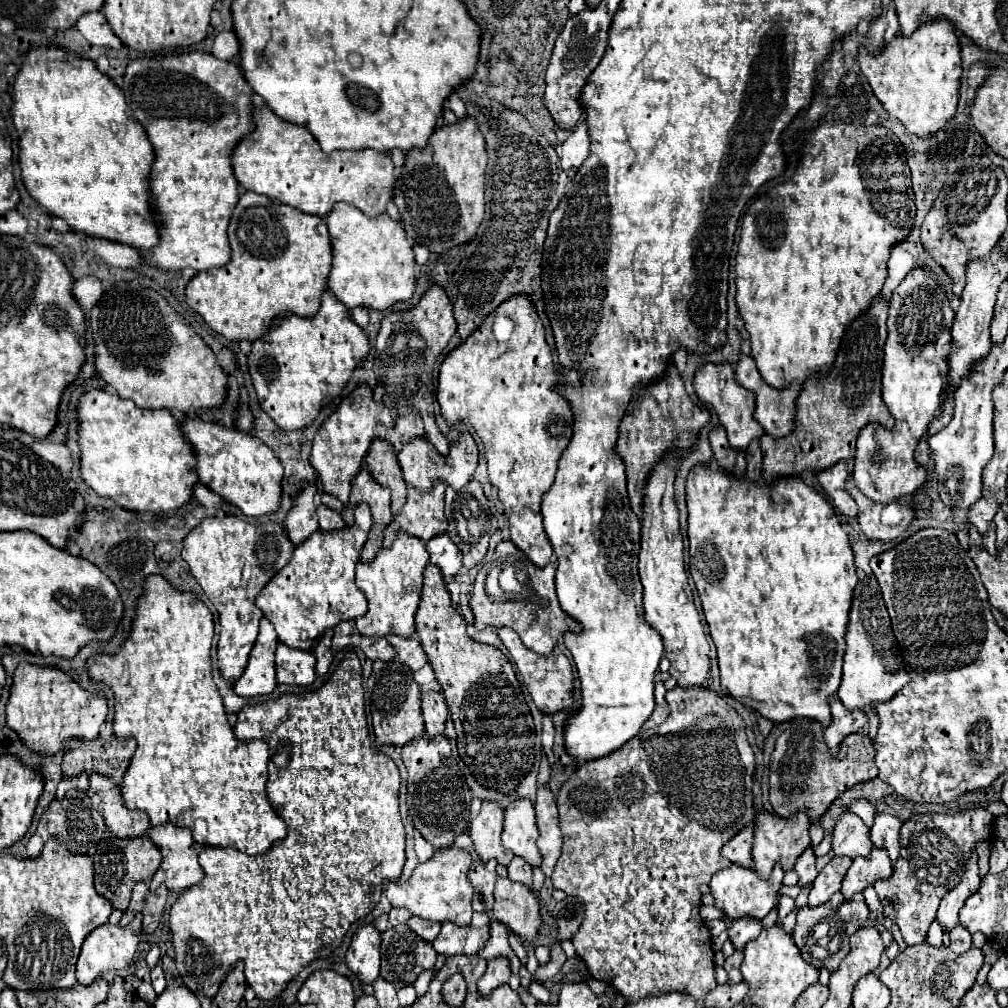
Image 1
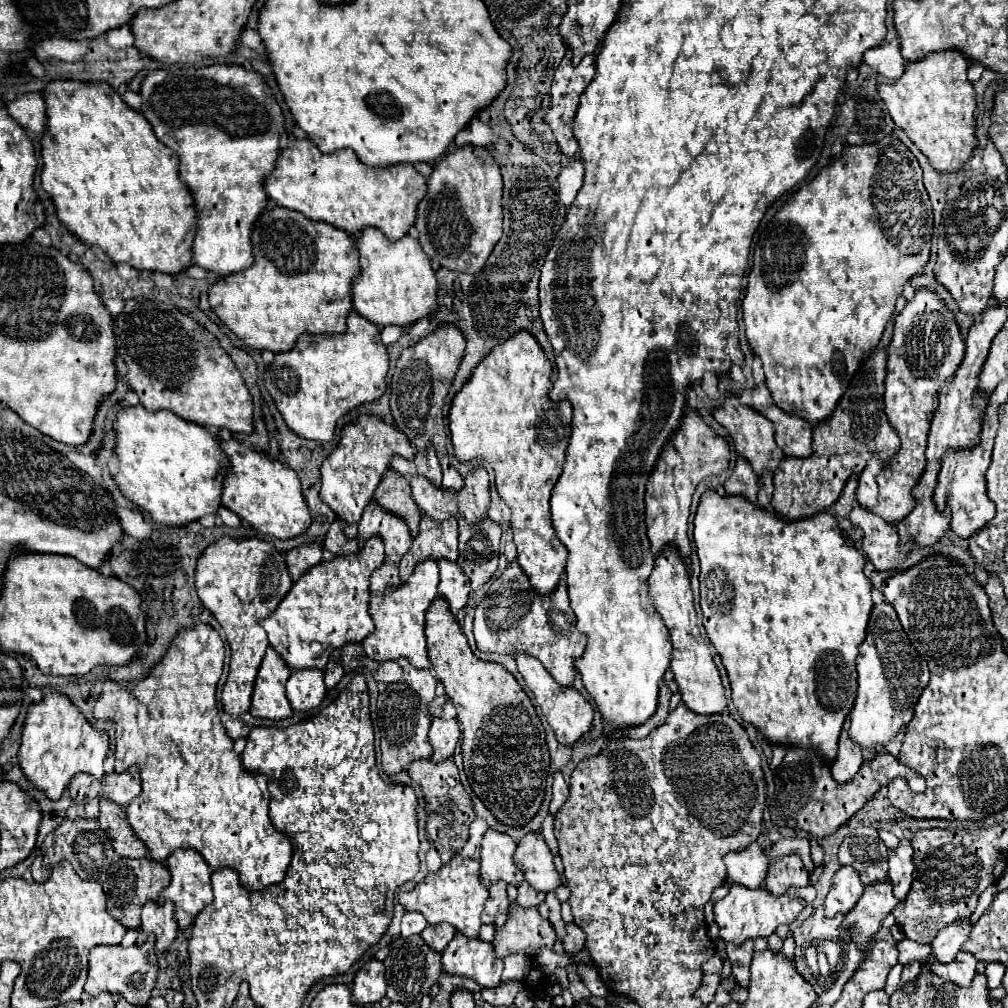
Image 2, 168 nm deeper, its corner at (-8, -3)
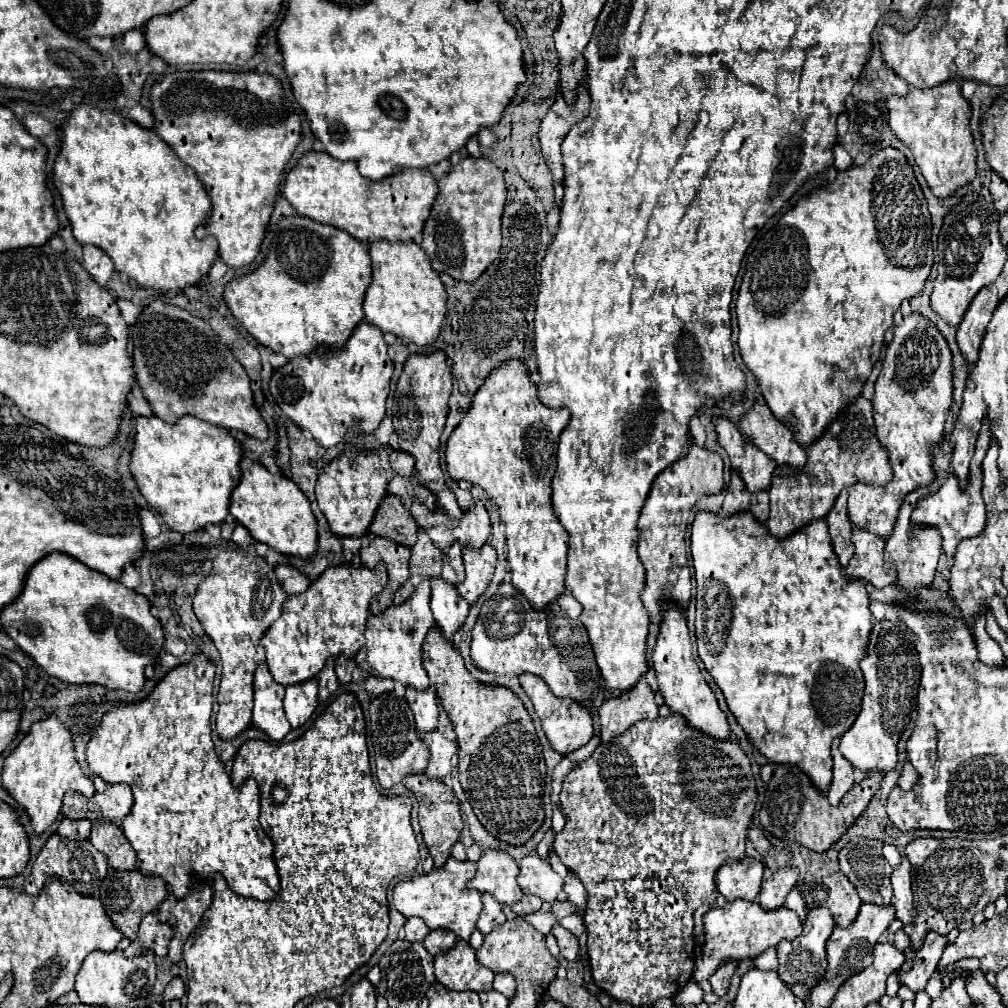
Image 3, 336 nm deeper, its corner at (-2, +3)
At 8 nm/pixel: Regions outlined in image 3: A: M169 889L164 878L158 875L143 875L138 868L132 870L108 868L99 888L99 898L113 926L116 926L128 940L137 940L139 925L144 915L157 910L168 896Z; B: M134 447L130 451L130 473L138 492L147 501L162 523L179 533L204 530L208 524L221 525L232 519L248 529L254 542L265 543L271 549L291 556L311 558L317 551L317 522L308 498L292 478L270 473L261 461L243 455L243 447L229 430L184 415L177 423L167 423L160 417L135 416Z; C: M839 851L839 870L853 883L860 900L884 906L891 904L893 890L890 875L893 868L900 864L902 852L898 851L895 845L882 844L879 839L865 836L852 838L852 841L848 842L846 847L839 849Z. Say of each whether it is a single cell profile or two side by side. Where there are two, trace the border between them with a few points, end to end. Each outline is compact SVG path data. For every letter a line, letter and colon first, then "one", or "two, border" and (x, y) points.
A: one
B: two, border (243, 455), (239, 461), (239, 481), (230, 493), (228, 503), (229, 516)
C: two, border (883, 844), (882, 854), (893, 867)

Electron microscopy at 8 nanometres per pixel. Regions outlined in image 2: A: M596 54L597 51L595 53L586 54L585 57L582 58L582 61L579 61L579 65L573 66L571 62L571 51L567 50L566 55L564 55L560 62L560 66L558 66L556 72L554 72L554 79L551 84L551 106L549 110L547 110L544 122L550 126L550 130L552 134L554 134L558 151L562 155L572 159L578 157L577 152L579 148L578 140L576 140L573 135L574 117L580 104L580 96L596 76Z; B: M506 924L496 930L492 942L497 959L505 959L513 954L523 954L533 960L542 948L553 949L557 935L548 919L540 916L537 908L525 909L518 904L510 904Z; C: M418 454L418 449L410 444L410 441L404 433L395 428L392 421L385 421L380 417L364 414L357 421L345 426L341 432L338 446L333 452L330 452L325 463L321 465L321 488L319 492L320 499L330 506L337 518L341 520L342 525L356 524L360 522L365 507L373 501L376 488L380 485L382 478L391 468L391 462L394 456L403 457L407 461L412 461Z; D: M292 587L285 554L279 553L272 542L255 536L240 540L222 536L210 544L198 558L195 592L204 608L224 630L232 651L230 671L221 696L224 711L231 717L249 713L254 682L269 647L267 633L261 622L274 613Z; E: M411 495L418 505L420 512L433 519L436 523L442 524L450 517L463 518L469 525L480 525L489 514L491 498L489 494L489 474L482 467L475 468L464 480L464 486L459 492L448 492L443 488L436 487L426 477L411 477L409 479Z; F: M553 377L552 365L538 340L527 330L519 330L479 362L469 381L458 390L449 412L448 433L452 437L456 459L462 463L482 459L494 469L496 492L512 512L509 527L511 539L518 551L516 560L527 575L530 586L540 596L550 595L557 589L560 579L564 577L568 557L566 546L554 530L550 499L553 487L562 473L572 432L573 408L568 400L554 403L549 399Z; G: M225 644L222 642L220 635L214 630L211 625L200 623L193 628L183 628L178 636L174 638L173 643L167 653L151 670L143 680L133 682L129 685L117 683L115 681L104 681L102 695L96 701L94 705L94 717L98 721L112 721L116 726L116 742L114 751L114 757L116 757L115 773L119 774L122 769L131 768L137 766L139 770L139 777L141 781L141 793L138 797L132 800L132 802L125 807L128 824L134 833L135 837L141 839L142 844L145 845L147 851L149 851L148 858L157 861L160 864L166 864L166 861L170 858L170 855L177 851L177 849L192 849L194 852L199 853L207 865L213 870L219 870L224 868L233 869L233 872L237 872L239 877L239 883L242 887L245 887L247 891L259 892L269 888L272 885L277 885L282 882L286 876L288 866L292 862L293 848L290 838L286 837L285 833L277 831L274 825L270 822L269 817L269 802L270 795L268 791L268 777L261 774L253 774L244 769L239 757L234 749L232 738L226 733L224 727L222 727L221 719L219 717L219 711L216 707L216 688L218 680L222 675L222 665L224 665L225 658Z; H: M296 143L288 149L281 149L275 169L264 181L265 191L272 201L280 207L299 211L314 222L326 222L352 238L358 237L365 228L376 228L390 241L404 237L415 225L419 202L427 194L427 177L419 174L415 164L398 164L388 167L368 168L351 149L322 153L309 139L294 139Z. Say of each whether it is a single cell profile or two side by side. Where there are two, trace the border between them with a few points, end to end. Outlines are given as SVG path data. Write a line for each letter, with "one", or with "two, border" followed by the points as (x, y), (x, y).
A: one
B: one
C: one
D: one
E: one
F: one
G: one
H: one

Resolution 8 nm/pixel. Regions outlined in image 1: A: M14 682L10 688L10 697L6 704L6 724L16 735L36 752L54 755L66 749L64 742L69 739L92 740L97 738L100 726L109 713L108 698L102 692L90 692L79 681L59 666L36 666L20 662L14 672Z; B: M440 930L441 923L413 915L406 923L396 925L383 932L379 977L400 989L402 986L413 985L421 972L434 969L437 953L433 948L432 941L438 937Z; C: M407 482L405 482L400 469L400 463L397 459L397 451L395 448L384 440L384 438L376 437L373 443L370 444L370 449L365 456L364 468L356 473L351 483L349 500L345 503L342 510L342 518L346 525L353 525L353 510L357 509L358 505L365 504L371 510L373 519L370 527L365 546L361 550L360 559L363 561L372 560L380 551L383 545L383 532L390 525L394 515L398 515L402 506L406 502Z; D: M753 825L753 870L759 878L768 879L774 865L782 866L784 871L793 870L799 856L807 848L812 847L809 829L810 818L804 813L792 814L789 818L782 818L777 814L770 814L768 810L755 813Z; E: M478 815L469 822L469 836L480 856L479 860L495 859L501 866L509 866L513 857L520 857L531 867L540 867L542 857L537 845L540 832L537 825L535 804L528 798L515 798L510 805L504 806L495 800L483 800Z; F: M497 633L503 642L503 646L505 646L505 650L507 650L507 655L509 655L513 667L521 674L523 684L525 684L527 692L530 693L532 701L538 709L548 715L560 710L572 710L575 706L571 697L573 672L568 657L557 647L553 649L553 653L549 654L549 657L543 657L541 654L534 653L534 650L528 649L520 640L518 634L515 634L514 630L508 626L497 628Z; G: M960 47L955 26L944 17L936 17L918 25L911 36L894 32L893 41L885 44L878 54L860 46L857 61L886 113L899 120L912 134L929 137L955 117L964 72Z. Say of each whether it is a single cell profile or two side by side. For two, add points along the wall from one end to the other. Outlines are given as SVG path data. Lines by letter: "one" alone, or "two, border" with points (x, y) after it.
A: one
B: two, border (405, 924), (420, 937), (431, 943)
C: two, border (364, 468), (375, 481), (384, 485), (390, 491), (390, 510), (393, 515)
D: one
E: two, border (504, 806), (501, 843), (504, 848), (508, 849), (515, 856)
F: one
G: one

